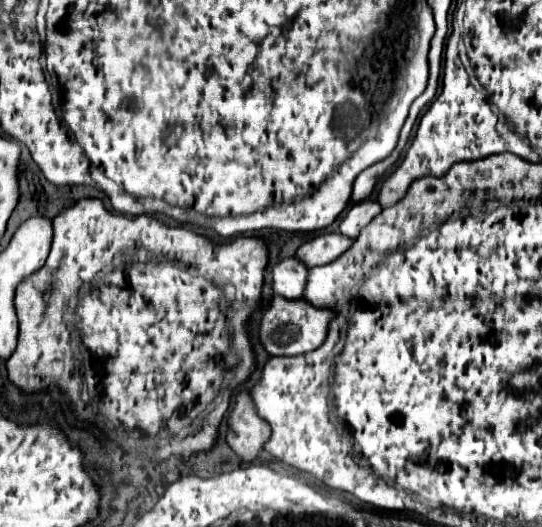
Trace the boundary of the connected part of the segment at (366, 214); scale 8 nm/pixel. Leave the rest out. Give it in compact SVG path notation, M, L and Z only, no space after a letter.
M362 200L360 204L352 204L342 216L340 216L340 224L338 224L338 232L348 236L348 238L356 238L360 228L366 226L378 212L380 212L380 204L374 200Z

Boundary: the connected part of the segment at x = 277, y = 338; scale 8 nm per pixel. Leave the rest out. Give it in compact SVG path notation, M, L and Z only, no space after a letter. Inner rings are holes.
M274 296L270 304L262 310L262 318L258 324L258 338L262 348L270 356L296 356L316 350L328 332L328 322L334 318L330 310L320 310L308 304L306 300L288 300L282 296Z

